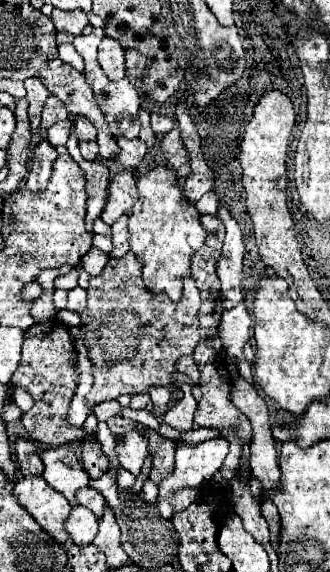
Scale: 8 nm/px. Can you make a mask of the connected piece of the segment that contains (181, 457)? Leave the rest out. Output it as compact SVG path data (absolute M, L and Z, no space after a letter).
M213 438L195 446L177 442L175 466L169 476L159 484L159 512L163 518L171 518L171 496L185 486L199 486L219 471L229 453L225 438Z

